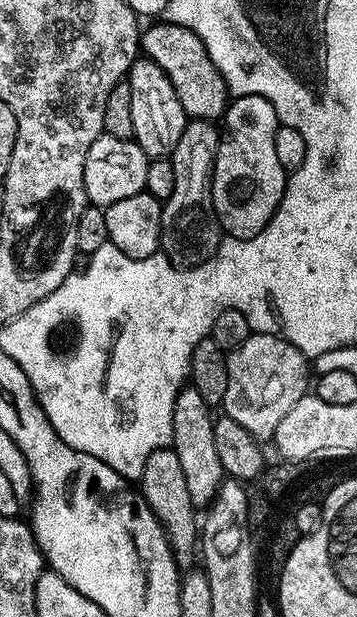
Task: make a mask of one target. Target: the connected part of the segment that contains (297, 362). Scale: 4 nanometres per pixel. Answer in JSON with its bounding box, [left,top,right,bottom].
[222,332,309,441]

